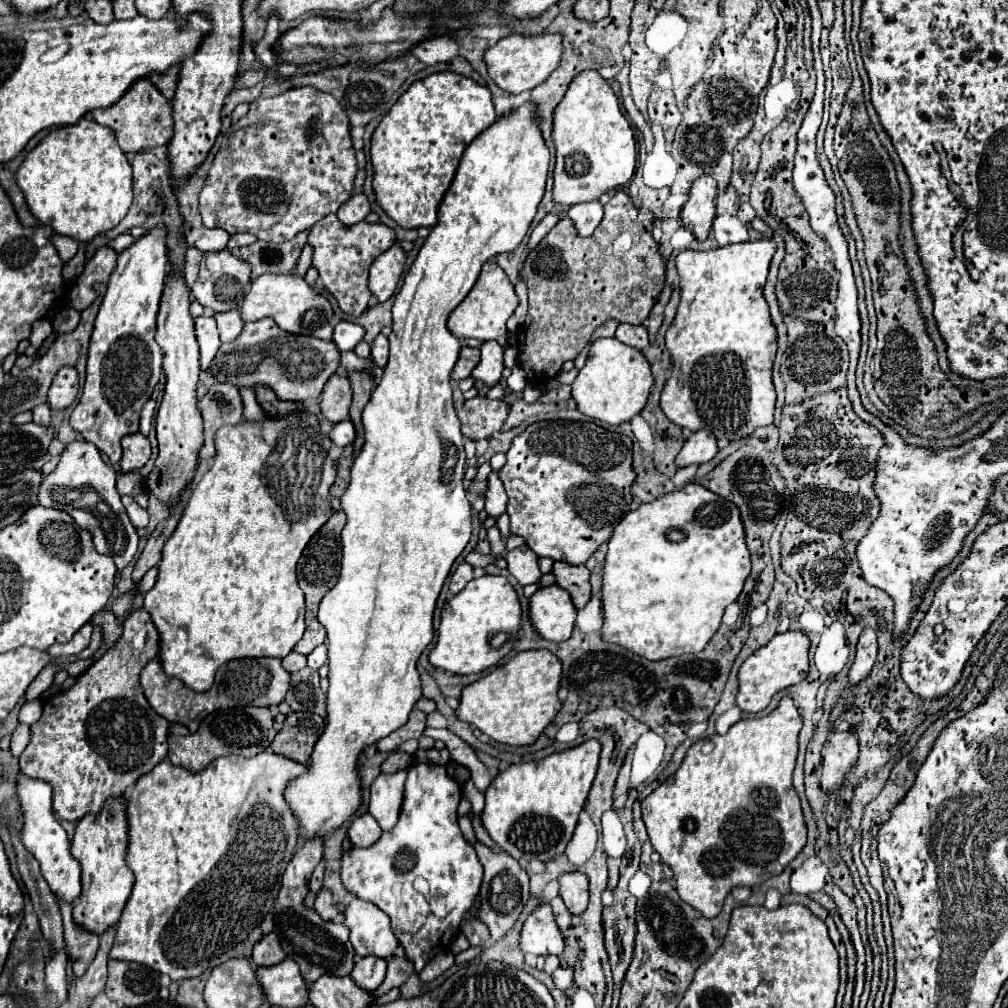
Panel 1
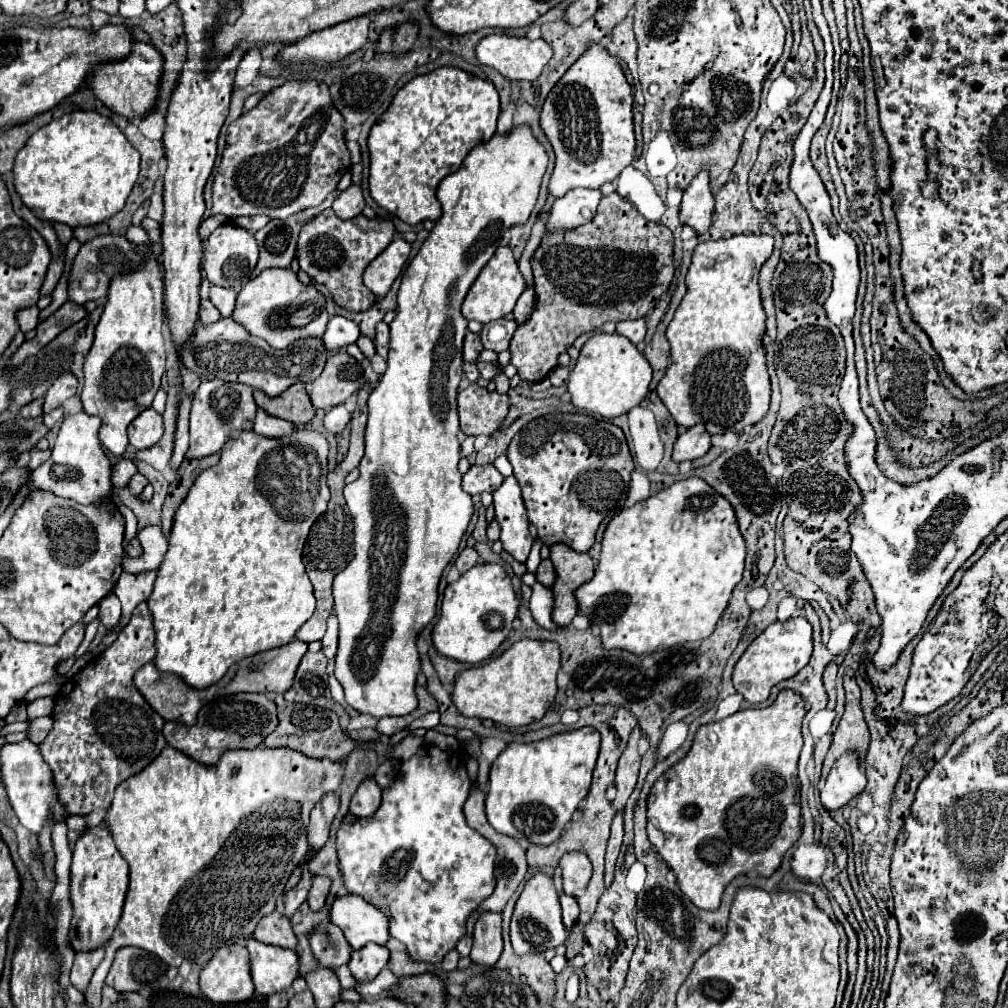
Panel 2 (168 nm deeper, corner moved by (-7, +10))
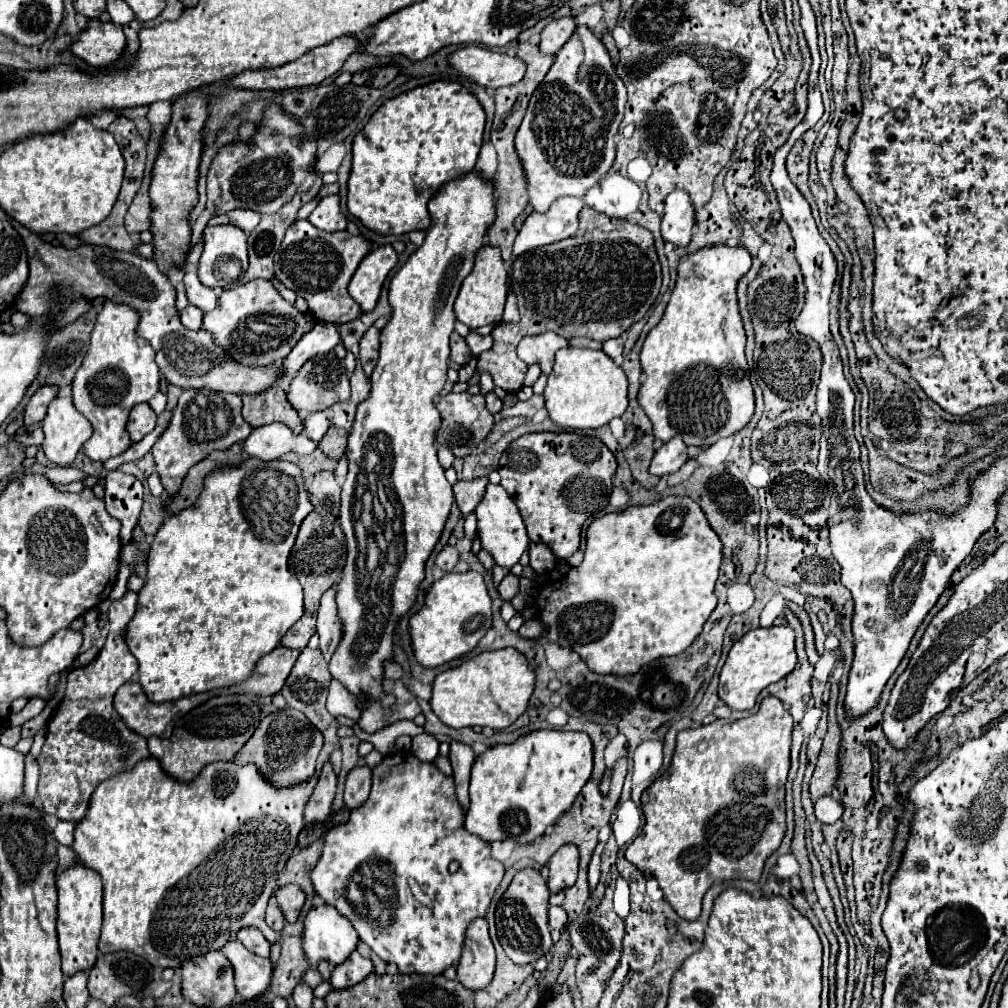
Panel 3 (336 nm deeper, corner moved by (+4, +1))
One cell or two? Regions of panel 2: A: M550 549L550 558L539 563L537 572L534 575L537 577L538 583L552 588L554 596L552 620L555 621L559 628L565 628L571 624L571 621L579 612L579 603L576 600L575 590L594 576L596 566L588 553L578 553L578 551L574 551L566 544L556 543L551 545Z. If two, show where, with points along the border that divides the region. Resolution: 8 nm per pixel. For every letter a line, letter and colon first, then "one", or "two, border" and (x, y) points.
A: two, border (550, 558), (555, 576), (552, 587)

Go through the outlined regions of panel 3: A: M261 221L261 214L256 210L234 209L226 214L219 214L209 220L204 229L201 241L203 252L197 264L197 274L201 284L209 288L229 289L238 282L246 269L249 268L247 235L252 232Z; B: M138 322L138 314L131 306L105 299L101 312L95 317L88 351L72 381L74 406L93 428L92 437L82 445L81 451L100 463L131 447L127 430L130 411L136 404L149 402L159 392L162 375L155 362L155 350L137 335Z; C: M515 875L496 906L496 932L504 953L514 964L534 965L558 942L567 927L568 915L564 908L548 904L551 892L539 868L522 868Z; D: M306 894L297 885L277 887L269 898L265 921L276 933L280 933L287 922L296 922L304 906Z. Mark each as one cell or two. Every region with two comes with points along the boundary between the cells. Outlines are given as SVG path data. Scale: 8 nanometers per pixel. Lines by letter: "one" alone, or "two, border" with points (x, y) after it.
A: two, border (209, 225), (237, 225), (246, 235)
B: one
C: two, border (549, 905), (547, 923), (553, 942)
D: two, border (274, 894), (276, 903), (286, 923)

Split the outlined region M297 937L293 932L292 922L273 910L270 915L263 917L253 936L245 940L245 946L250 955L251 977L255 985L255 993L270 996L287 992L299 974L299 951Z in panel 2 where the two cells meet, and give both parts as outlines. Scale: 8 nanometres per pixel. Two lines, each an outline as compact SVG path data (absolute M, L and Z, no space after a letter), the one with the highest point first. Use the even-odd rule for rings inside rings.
M276 910L263 917L263 920L259 922L255 932L253 932L252 938L266 945L297 950L298 939L293 932L292 922Z
M252 937L245 940L245 946L250 955L255 993L270 996L287 992L300 976L299 951L266 945Z

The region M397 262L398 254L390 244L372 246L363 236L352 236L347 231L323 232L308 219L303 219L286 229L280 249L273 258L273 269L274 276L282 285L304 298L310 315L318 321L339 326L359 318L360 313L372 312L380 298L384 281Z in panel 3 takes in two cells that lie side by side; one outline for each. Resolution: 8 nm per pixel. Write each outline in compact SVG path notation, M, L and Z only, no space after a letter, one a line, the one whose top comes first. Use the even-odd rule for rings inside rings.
M308 219L297 220L286 229L279 251L276 251L273 258L274 276L282 285L286 286L297 296L304 298L307 302L310 315L315 319L334 325L347 324L359 318L363 313L360 305L348 294L348 283L356 272L358 265L368 252L371 252L372 244L361 235L352 236L347 231L323 232L308 222Z
M390 244L372 246L371 252L364 256L347 287L363 313L376 307L384 281L397 262L398 254Z

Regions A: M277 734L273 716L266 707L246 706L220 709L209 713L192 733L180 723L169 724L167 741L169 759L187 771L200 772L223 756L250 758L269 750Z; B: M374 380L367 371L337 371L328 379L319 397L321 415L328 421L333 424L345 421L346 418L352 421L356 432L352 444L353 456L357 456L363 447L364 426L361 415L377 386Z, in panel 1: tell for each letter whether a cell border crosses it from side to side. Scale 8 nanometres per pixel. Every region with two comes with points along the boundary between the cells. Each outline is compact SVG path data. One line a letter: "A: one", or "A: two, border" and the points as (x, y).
A: one
B: two, border (346, 373), (352, 391), (348, 410), (349, 417)

